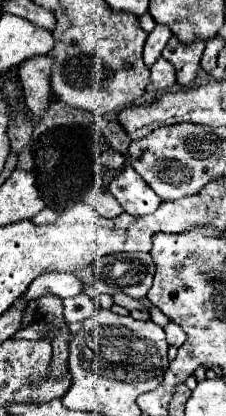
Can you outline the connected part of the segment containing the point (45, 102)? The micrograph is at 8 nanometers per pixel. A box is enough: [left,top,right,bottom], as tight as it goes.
[20,56,50,116]

